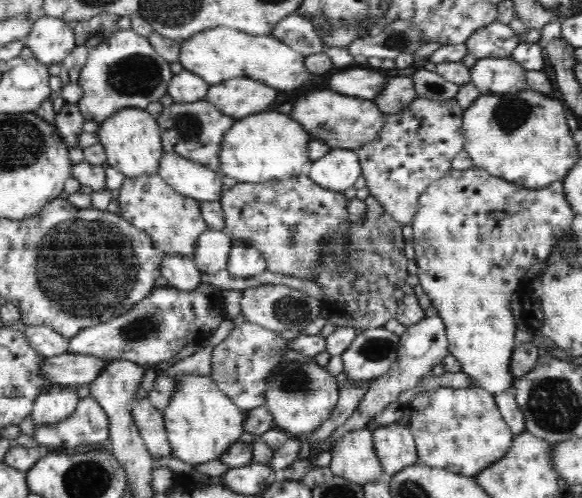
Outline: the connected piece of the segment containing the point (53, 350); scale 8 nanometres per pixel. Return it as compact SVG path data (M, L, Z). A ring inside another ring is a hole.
M27 326L22 333L45 359L68 353L70 341L53 329L43 326Z

